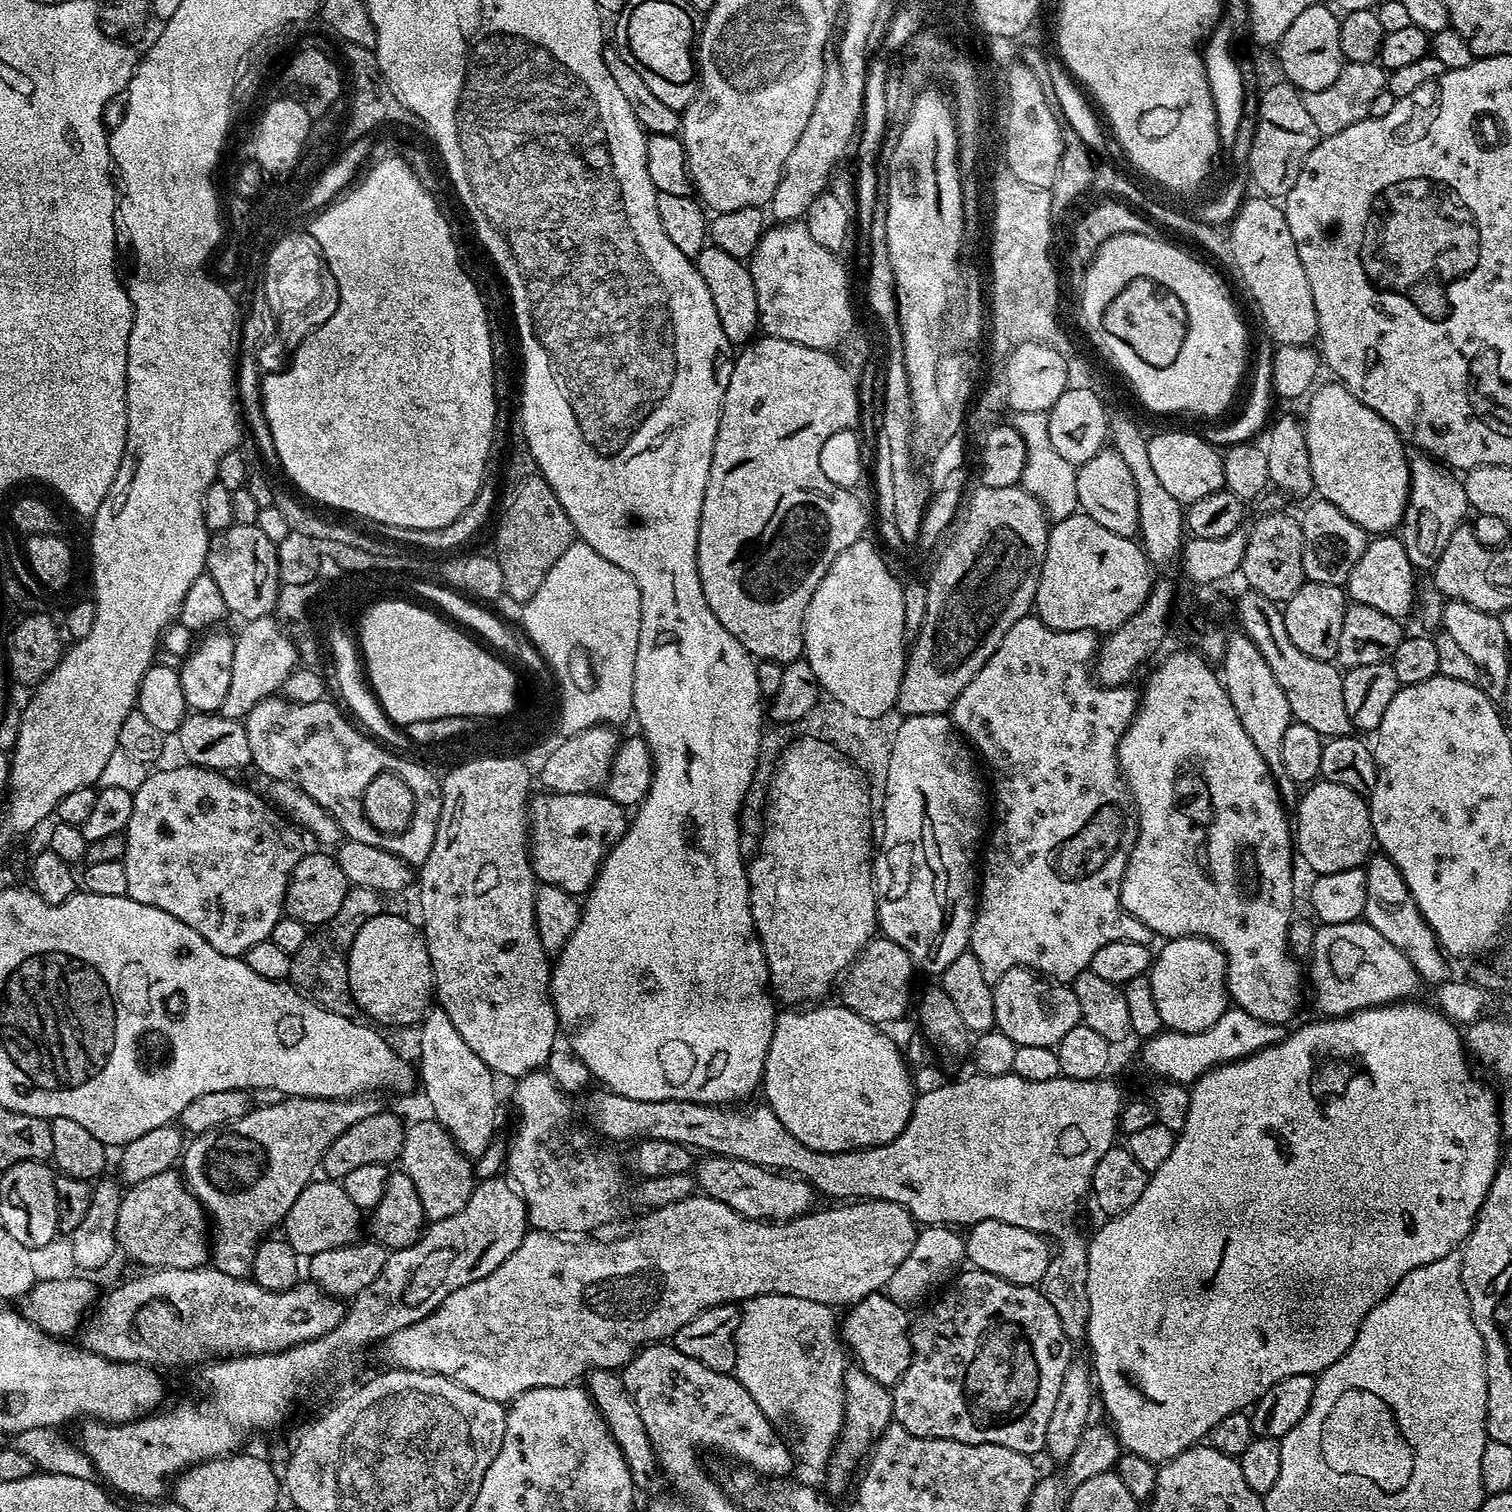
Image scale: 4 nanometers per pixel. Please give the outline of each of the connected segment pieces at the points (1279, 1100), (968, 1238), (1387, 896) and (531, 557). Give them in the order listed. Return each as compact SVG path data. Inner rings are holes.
M1416 1002L1384 1004L1380 1008L1363 1008L1348 1016L1316 1018L1313 1024L1304 1024L1293 1032L1289 1031L1283 1040L1258 1050L1245 1060L1220 1064L1201 1074L1196 1083L1191 1085L1188 1093L1186 1126L1177 1135L1174 1150L1170 1150L1170 1158L1166 1158L1166 1162L1162 1162L1162 1166L1158 1166L1158 1170L1149 1175L1146 1190L1142 1190L1142 1198L1138 1198L1138 1202L1134 1202L1134 1206L1130 1206L1128 1212L1105 1219L1103 1221L1105 1224L1090 1236L1086 1270L1086 1294L1090 1294L1090 1318L1086 1344L1092 1347L1090 1364L1094 1369L1094 1384L1098 1389L1099 1403L1100 1400L1104 1403L1104 1412L1108 1415L1107 1423L1116 1433L1116 1439L1120 1441L1121 1449L1125 1453L1141 1456L1159 1466L1165 1460L1172 1460L1178 1454L1182 1454L1187 1448L1195 1448L1209 1435L1212 1428L1218 1426L1222 1418L1251 1409L1260 1396L1266 1394L1266 1390L1270 1390L1270 1386L1274 1386L1282 1378L1290 1378L1294 1374L1312 1376L1323 1372L1334 1362L1338 1362L1338 1358L1342 1358L1346 1350L1350 1350L1366 1314L1370 1314L1370 1310L1374 1310L1374 1306L1378 1306L1382 1298L1391 1294L1403 1276L1410 1274L1410 1270L1418 1270L1418 1266L1426 1266L1430 1262L1438 1262L1438 1258L1446 1258L1446 1254L1457 1251L1471 1234L1472 1227L1476 1225L1476 1215L1480 1213L1482 1202L1496 1177L1496 1167L1500 1165L1502 1155L1498 1097L1487 1083L1484 1085L1482 1081L1472 1077L1472 1068L1468 1065L1469 1057L1466 1055L1466 1044L1462 1039L1461 1029L1435 1007L1432 1009L1424 1004L1412 1003Z
M983 1220L971 1225L964 1236L964 1254L967 1263L981 1268L1006 1282L1039 1285L1048 1275L1048 1267L1054 1263L1053 1253L1048 1253L1049 1241L1041 1233L1031 1232L1022 1226L1010 1226L1010 1222Z
M1383 854L1373 855L1367 861L1364 873L1366 874L1366 910L1363 919L1366 923L1374 926L1374 930L1378 930L1378 934L1382 934L1386 942L1390 942L1402 952L1427 985L1430 983L1431 986L1439 986L1447 983L1452 976L1449 959L1444 950L1439 947L1436 935L1422 918L1394 862L1390 862Z
M535 474L517 483L512 496L512 505L504 512L500 525L496 528L496 553L494 559L501 568L500 580L503 591L512 600L523 602L534 598L534 590L542 586L550 566L566 554L568 547L574 543L574 533L562 502L554 490L544 481L543 476Z

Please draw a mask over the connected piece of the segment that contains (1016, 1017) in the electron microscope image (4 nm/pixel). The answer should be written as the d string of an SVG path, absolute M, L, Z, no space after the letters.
M1011 968L995 981L994 1018L996 1028L1017 1046L1046 1046L1055 1048L1069 1030L1081 1023L1078 998L1071 987L1058 984L1030 968Z

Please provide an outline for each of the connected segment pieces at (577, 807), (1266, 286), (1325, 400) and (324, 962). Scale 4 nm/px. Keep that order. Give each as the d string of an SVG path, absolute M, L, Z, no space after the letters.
M545 791L544 796L533 795L528 805L528 843L532 857L532 872L540 884L553 884L577 898L583 897L600 872L600 863L608 855L608 849L622 838L630 823L629 813L607 794L583 792L582 794L558 794Z
M1245 199L1230 221L1226 232L1227 251L1232 252L1240 280L1248 287L1260 311L1267 338L1276 346L1311 345L1318 336L1318 310L1314 310L1314 294L1310 294L1310 282L1306 270L1302 270L1302 258L1298 258L1283 207L1271 199L1259 199Z
M1321 383L1307 397L1308 416L1303 417L1306 450L1310 450L1310 470L1314 474L1315 495L1338 506L1338 510L1342 510L1342 514L1346 514L1350 522L1354 522L1365 532L1391 533L1401 527L1404 511L1408 505L1410 456L1409 453L1404 453L1405 441L1401 440L1400 435L1390 426L1390 422L1374 414L1370 406L1358 402L1358 398L1354 398L1354 394L1350 394L1350 390L1343 384L1331 383L1324 385Z
M349 887L345 894L345 900L342 902L341 908L336 916L330 918L325 924L319 927L313 927L309 931L306 942L302 942L302 946L298 951L292 953L292 961L290 962L290 980L296 991L303 992L309 1000L315 1000L317 1004L325 1006L340 1006L336 1004L352 1004L352 995L350 994L350 982L348 981L348 951L356 937L356 931L360 929L363 921L381 916L382 914L390 914L391 916L408 916L408 904L404 901L403 895L392 895L386 892L379 892L374 889L364 889L359 887Z

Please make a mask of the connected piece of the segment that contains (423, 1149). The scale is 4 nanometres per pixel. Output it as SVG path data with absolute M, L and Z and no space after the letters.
M435 1118L409 1123L404 1133L404 1145L398 1157L399 1167L414 1182L422 1210L429 1221L445 1220L472 1197L472 1190L478 1180L473 1175L473 1161L458 1150L452 1135Z

